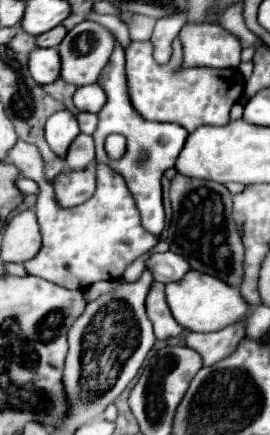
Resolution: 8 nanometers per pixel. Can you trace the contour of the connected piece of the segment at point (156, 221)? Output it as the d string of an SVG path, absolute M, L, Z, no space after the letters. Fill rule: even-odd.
M115 45L115 53L111 55L111 61L107 63L107 69L103 69L103 77L97 81L103 85L107 93L107 105L99 111L99 125L97 131L93 133L95 139L95 155L99 163L109 165L113 171L119 171L121 177L127 183L127 189L131 192L137 209L141 213L141 225L151 233L151 235L161 235L165 227L165 211L161 203L161 175L165 169L175 167L175 161L185 145L187 131L181 125L175 123L151 123L145 121L135 107L131 105L129 99L129 89L127 89L127 75L125 75L125 53L121 45ZM109 133L121 133L127 139L127 151L123 159L113 161L107 157L103 143Z

